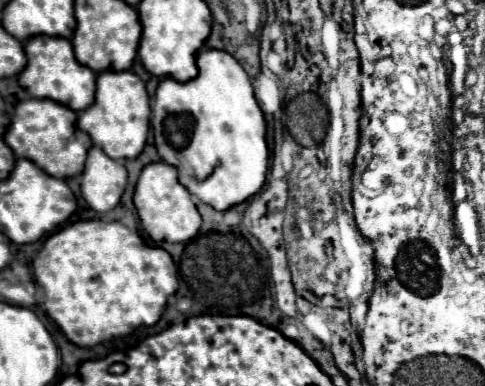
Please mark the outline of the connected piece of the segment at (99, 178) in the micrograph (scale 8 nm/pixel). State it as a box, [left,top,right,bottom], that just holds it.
[80,146,126,212]

